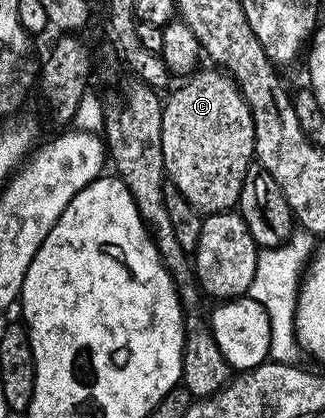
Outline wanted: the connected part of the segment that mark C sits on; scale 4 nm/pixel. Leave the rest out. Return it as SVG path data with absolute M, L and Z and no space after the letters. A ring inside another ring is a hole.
M204 69L194 71L192 75L182 82L185 83L182 87L177 87L170 93L169 99L167 95L161 109L163 113L163 161L165 162L165 174L168 182L173 183L175 189L179 189L179 193L183 193L183 197L196 211L201 212L202 216L217 215L220 211L232 211L240 204L241 190L248 180L251 164L255 159L255 129L253 128L253 118L247 101L241 95L241 90L235 85L235 81L230 75L226 75L220 69L209 70L213 71L204 71Z

